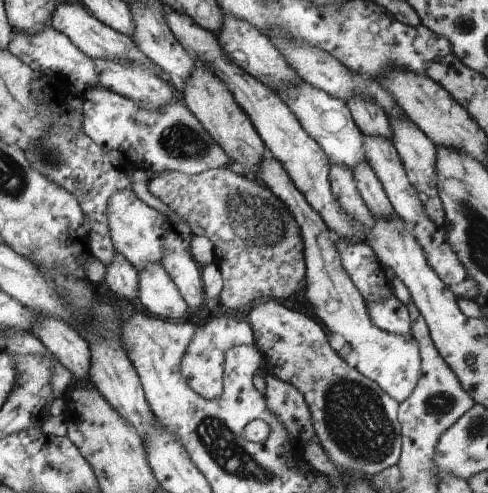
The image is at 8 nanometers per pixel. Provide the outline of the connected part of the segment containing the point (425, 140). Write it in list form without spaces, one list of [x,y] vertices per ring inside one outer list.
[[[391,118],[390,119],[394,136],[392,138],[395,148],[399,152],[399,156],[403,160],[404,169],[407,170],[408,181],[415,186],[416,193],[419,194],[420,200],[423,201],[424,210],[428,216],[432,218],[432,222],[438,227],[443,227],[446,220],[446,212],[442,207],[442,202],[439,196],[438,185],[438,148],[432,143],[432,140],[424,134],[424,132],[413,124],[407,118]]]

